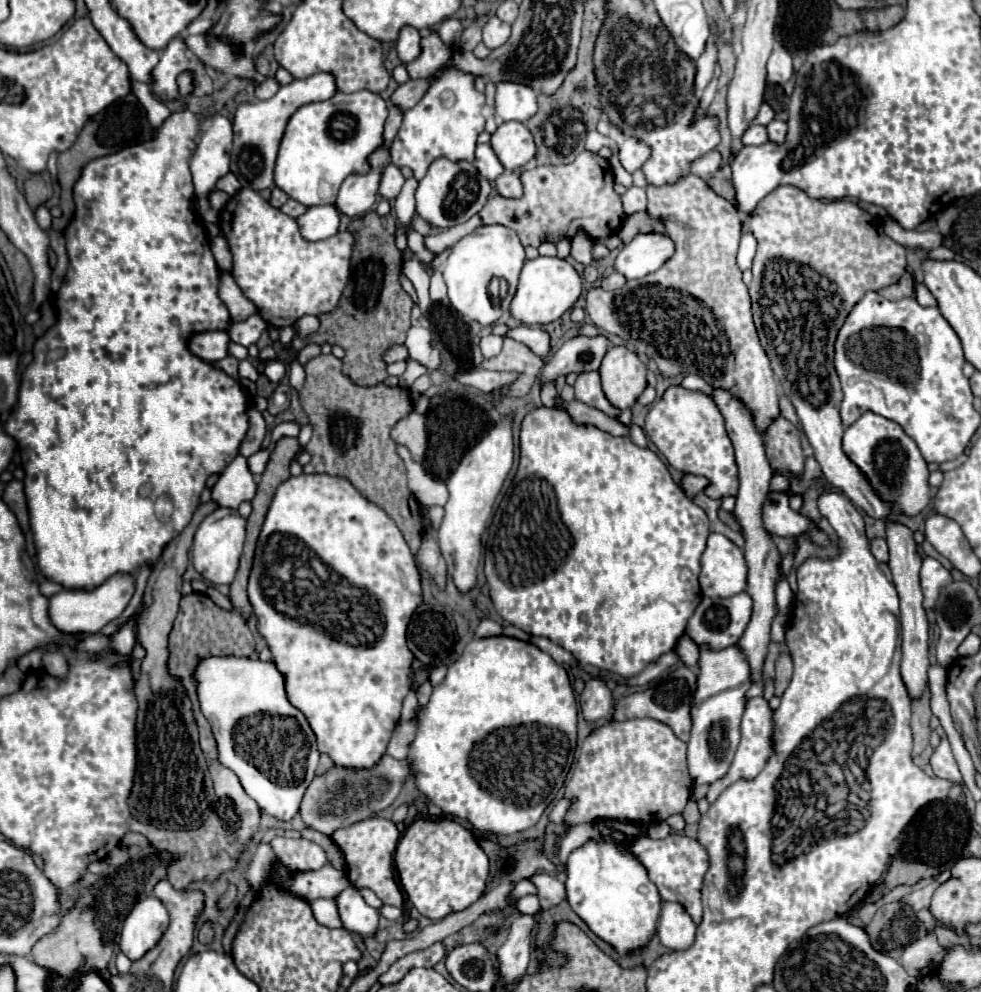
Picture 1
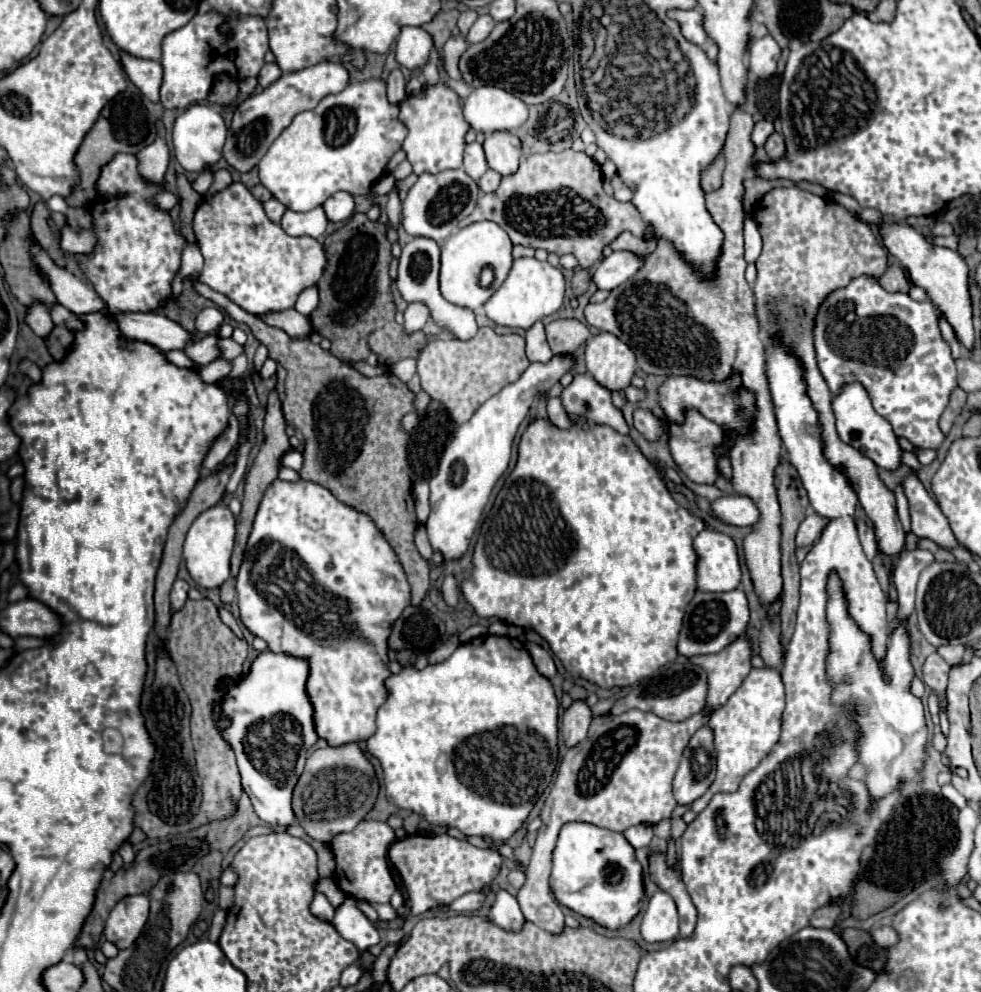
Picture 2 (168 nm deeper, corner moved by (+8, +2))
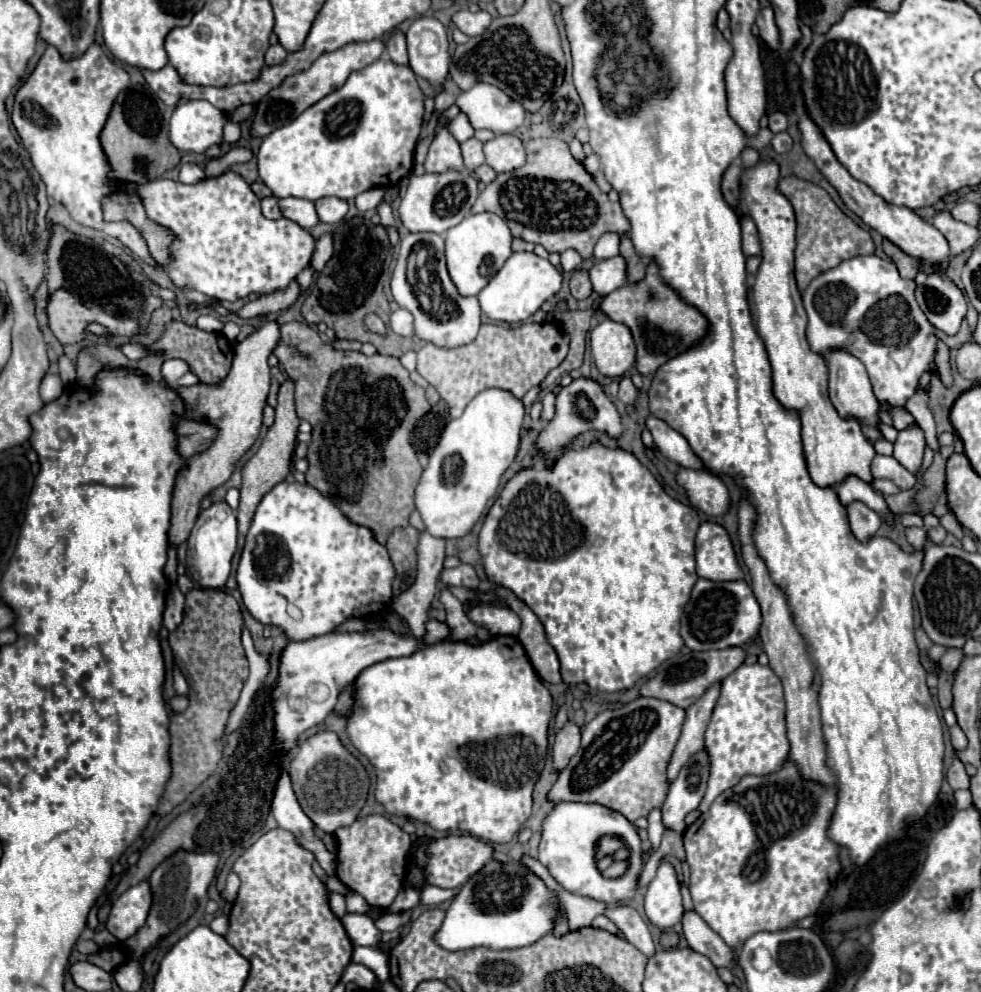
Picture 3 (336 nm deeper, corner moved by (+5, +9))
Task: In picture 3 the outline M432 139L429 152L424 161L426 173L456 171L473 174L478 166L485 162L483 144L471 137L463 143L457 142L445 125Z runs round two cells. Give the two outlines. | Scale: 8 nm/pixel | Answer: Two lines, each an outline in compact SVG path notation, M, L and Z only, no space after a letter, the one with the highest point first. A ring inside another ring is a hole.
M447 125L438 133L432 139L429 152L424 161L426 173L438 174L448 171L466 173L460 143L449 134Z
M471 137L463 143L460 143L462 159L467 173L473 174L478 166L482 166L485 162L485 154L483 154L483 144Z

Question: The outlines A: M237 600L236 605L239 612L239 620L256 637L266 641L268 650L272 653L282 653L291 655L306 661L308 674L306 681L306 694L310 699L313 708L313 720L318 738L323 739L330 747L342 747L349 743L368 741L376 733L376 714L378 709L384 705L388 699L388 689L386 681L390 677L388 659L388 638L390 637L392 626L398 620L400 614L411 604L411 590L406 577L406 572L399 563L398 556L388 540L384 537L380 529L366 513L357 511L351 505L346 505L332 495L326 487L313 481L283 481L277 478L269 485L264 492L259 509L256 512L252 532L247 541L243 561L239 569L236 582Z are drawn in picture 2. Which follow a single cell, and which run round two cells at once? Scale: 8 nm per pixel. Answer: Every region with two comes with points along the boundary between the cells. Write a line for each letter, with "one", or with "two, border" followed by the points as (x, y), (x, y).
A: one

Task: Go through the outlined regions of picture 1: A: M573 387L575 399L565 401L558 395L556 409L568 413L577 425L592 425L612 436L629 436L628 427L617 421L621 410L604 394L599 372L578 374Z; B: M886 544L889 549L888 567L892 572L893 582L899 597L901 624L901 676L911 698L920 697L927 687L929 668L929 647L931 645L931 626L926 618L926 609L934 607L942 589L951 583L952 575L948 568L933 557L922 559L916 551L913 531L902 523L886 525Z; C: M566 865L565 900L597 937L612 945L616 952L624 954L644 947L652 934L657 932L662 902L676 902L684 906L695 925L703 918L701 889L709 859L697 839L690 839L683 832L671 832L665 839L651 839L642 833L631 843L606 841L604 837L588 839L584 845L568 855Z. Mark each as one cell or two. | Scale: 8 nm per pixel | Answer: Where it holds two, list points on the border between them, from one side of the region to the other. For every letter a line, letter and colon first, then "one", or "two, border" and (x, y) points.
A: two, border (574, 399), (599, 408), (616, 420)
B: two, border (923, 559), (919, 568), (919, 586), (922, 593), (921, 605), (924, 610)
C: two, border (628, 843), (630, 851), (646, 869), (648, 878), (656, 887), (662, 901)

